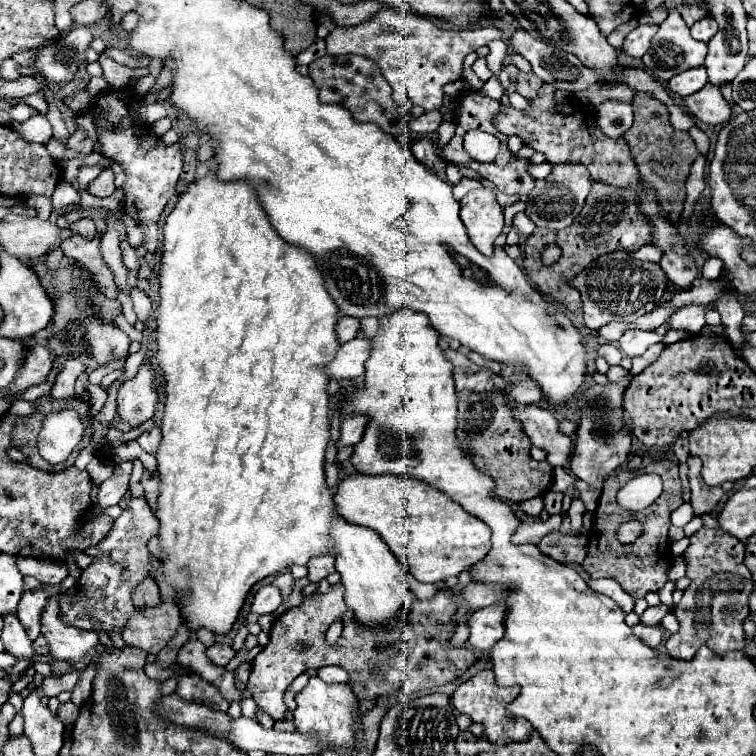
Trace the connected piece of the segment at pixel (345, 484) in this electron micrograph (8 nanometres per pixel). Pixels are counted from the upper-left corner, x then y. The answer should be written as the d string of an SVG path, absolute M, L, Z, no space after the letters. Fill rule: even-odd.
M352 474L340 482L334 504L344 520L352 518L352 524L378 532L418 582L442 582L448 576L458 576L490 550L490 528L480 518L412 476Z

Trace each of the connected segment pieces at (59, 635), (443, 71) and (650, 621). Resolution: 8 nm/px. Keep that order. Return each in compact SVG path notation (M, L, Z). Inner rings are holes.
M58 596L50 598L42 612L42 636L46 636L50 644L50 656L54 660L68 660L72 664L78 664L78 660L82 660L100 644L96 632L82 632L70 624L60 622Z
M388 6L358 26L334 28L326 38L326 52L330 56L358 54L374 60L386 82L392 86L394 100L404 104L406 100L420 102L420 98L444 96L442 86L462 76L464 56L502 38L502 34L504 32L496 24L468 30L442 30L434 26L428 16Z
M658 604L658 606L654 606L654 608L648 608L642 616L640 616L640 624L644 624L644 626L656 626L656 624L660 624L660 620L668 614L668 606L664 606L664 604Z

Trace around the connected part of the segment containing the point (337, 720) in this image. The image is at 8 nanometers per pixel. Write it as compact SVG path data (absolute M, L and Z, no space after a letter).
M318 676L310 678L308 686L296 696L296 710L294 710L294 724L296 730L310 738L330 740L338 746L352 746L354 744L354 706L356 696L350 684L326 684Z

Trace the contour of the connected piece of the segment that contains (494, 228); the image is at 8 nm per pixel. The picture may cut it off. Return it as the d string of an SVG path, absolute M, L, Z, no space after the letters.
M480 186L460 200L460 218L470 242L486 256L492 254L494 240L504 228L504 210L490 186Z

